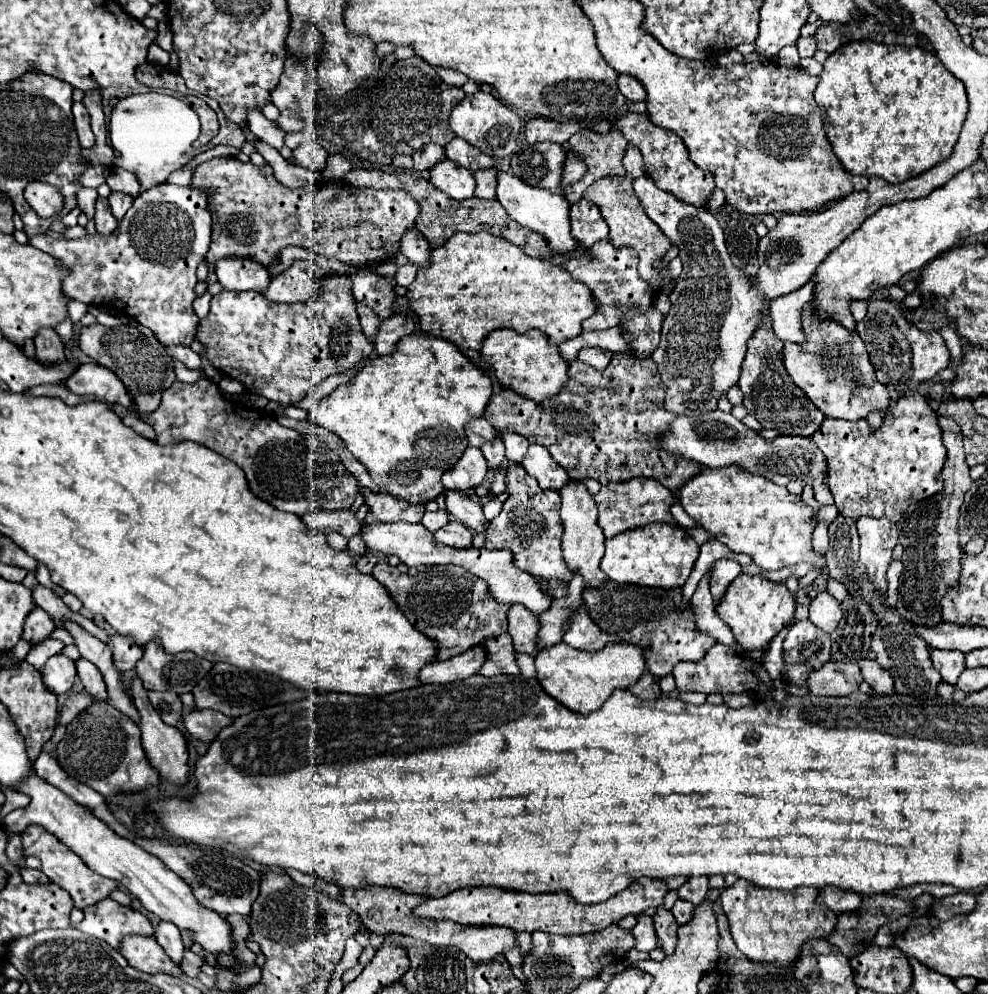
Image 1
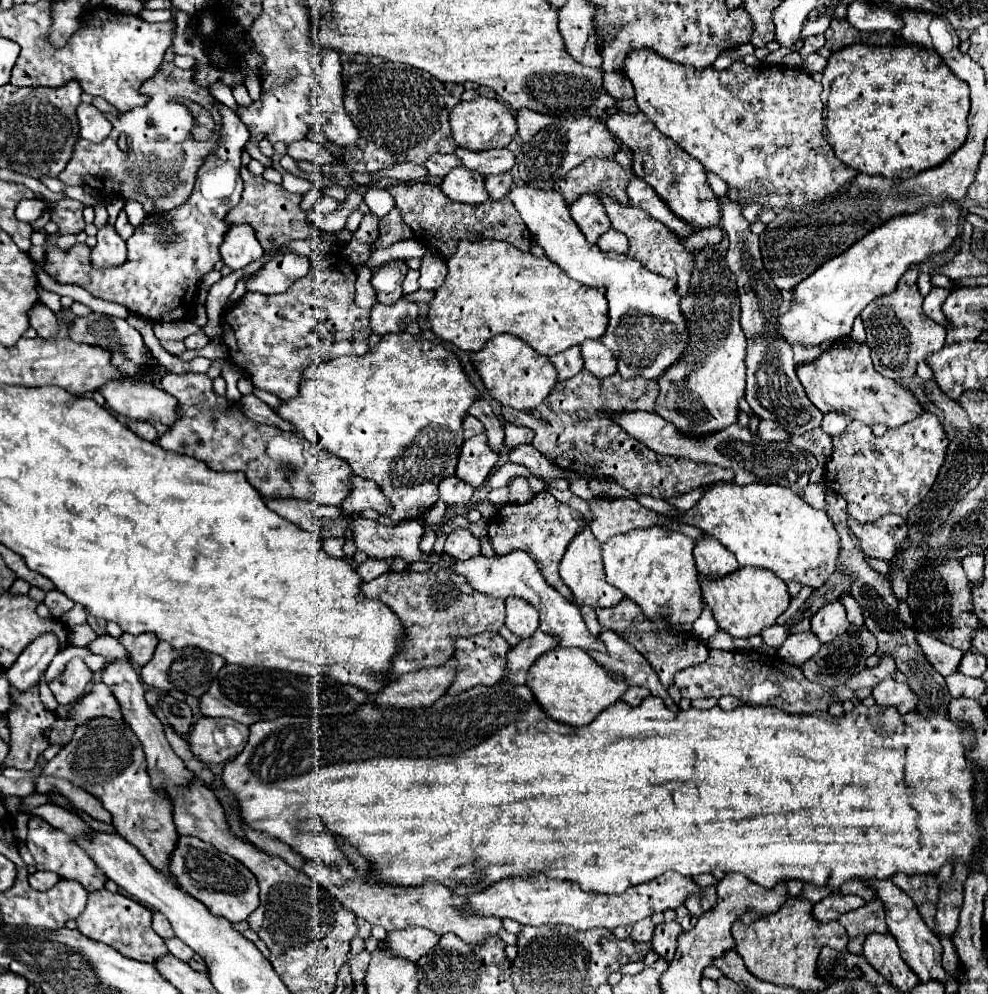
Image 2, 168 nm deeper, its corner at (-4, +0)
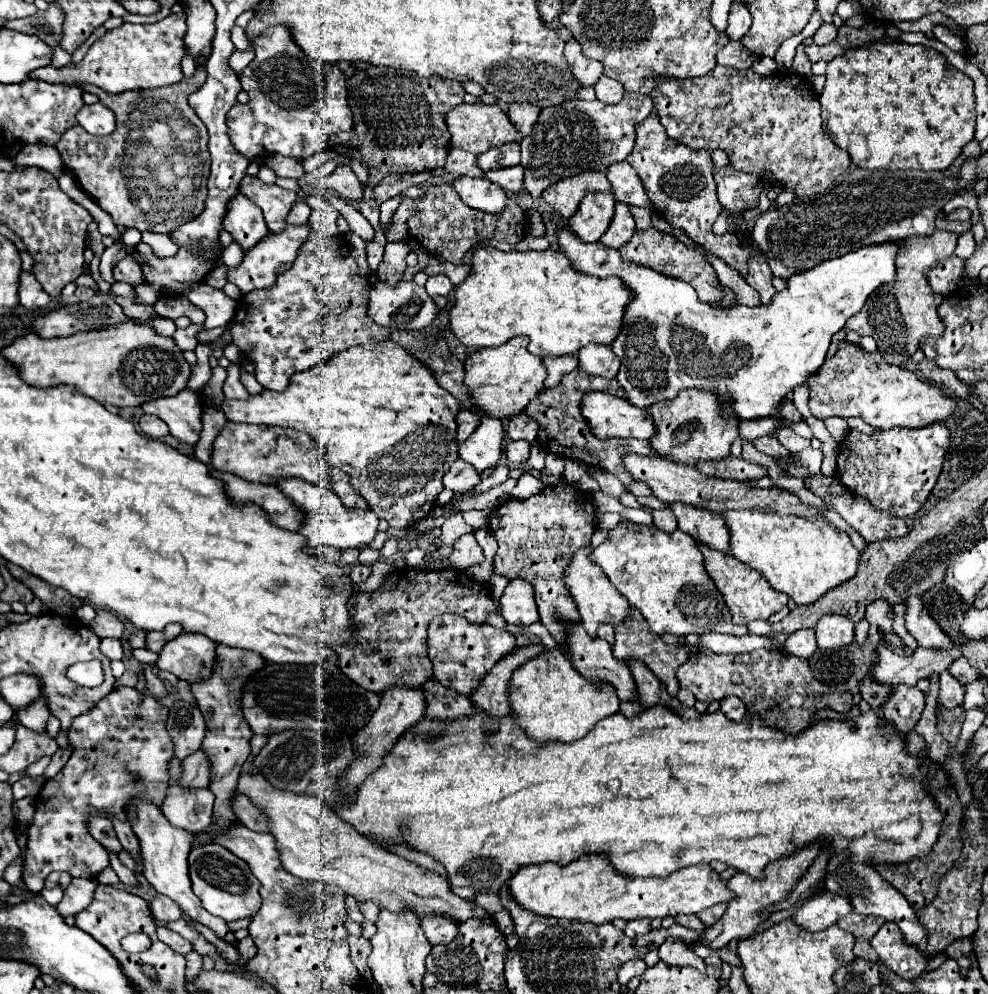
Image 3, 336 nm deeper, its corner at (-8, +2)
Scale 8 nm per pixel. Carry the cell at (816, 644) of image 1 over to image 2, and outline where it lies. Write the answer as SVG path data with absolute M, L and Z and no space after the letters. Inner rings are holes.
M812 630L806 632L798 632L798 634L790 634L786 638L786 642L780 646L778 656L790 664L790 666L802 666L806 660L814 658L814 654L818 654L822 642L818 640L818 636Z

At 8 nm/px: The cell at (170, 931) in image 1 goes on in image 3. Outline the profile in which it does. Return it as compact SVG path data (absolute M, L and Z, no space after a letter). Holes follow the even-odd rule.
M162 894L154 896L154 900L152 900L152 912L162 922L172 922L172 920L176 920L176 918L182 916L182 912L174 904L174 900L170 900L168 896L162 896Z

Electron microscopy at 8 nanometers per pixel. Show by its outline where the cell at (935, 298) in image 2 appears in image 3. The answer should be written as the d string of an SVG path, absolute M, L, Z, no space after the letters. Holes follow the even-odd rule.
M950 256L942 262L938 262L930 272L928 272L928 284L932 286L934 292L948 296L950 292L956 290L958 284L958 276L962 274L962 266L964 260L958 256Z

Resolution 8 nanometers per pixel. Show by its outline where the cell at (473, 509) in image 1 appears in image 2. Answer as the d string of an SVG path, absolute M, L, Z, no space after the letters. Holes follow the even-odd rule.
M454 476L444 478L438 486L440 490L440 498L448 504L448 506L468 506L470 498L474 494L474 488Z

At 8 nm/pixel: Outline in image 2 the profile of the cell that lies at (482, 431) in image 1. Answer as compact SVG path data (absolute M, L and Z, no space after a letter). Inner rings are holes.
M466 416L464 418L464 436L466 438L472 438L472 436L476 436L476 434L480 434L480 432L484 432L484 426L480 424L480 420L478 418L474 418L474 416Z

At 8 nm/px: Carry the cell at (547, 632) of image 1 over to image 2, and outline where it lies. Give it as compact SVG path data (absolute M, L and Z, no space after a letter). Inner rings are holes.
M536 630L532 638L522 640L516 648L508 652L508 674L506 680L512 684L524 684L528 678L530 666L548 650L558 646L558 638L554 634L542 634L542 630Z

